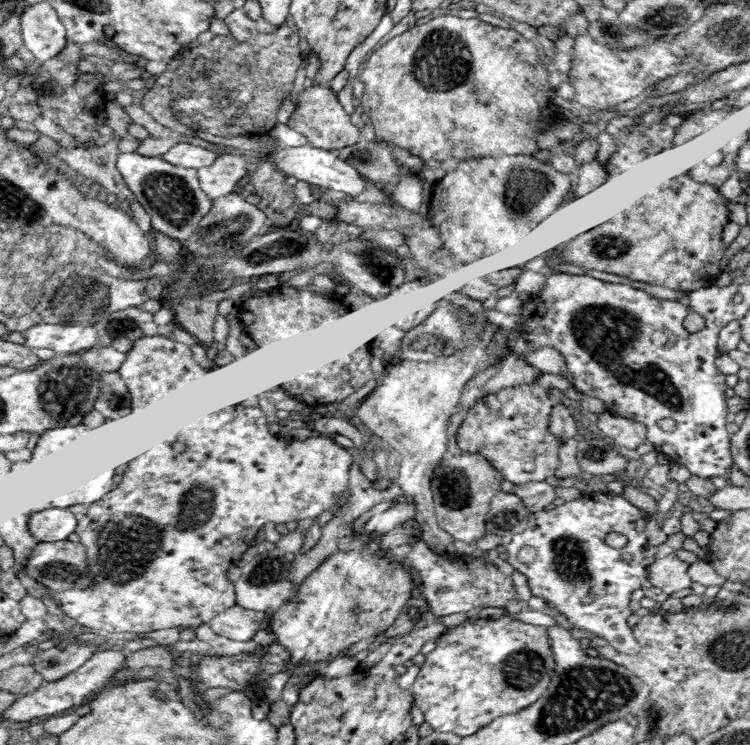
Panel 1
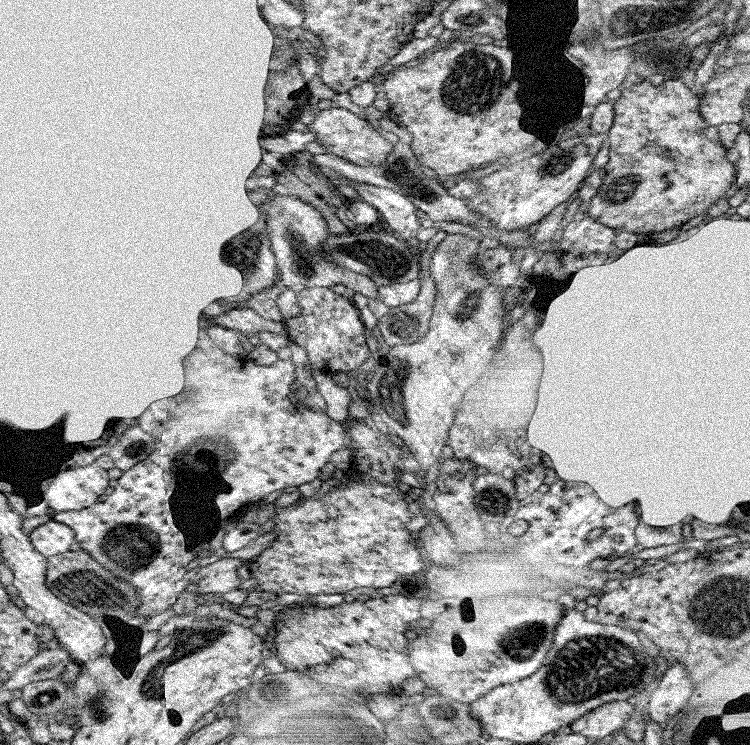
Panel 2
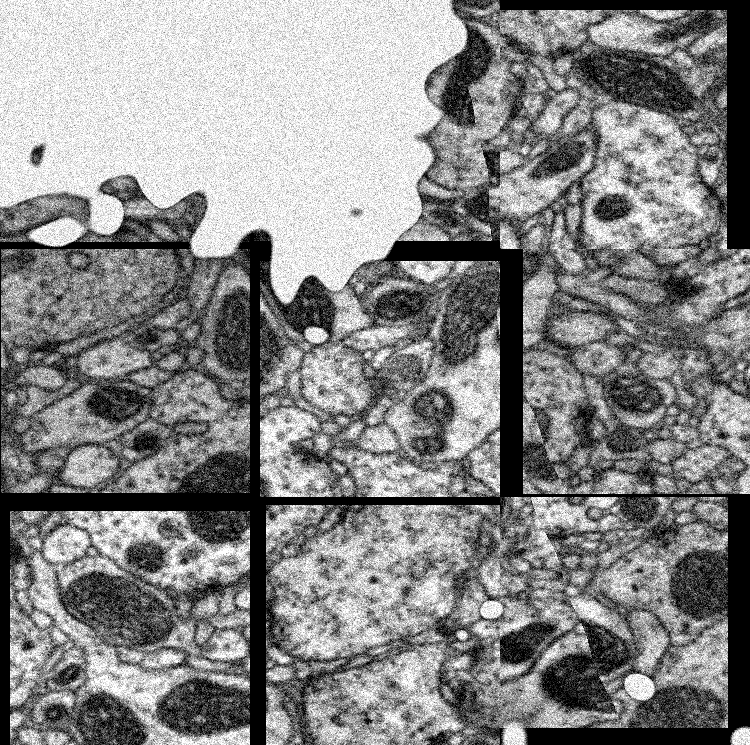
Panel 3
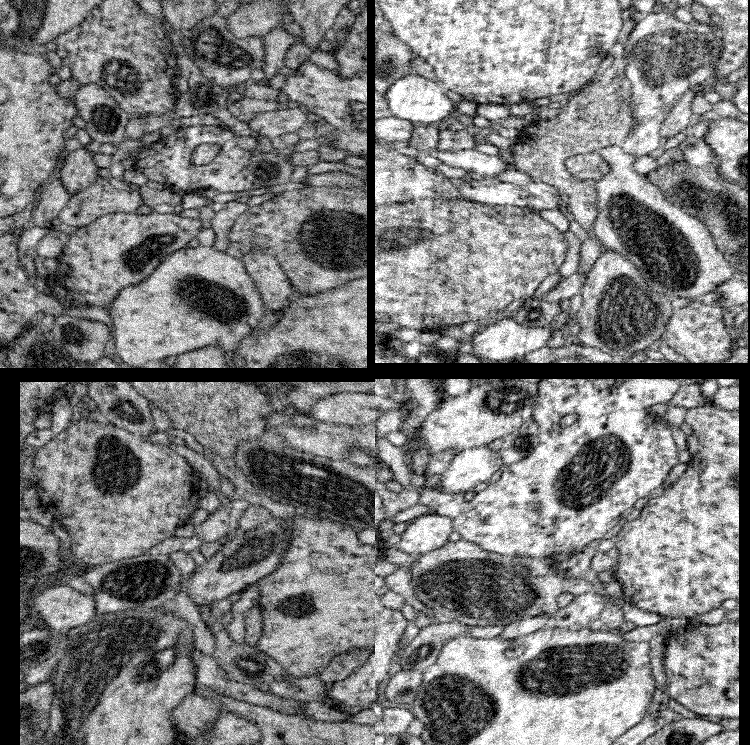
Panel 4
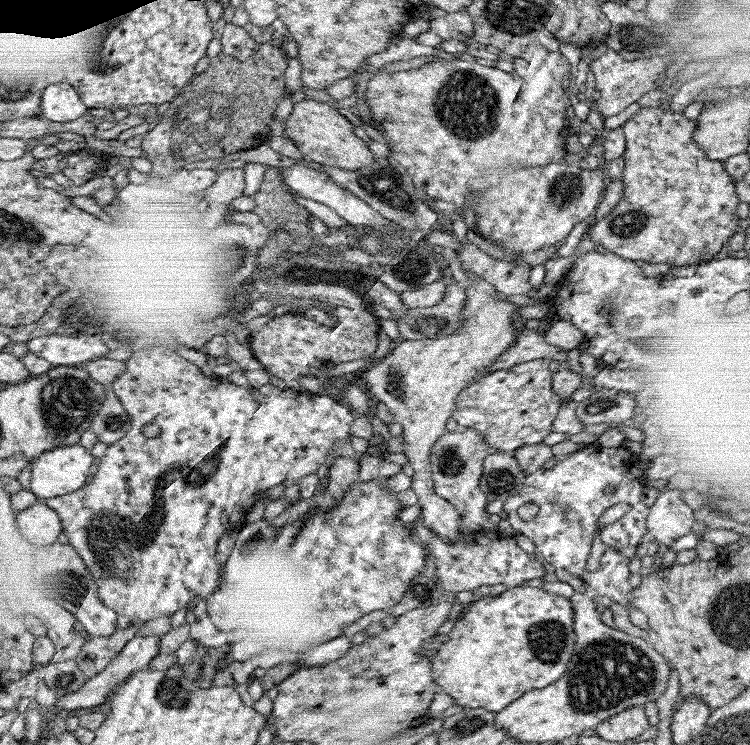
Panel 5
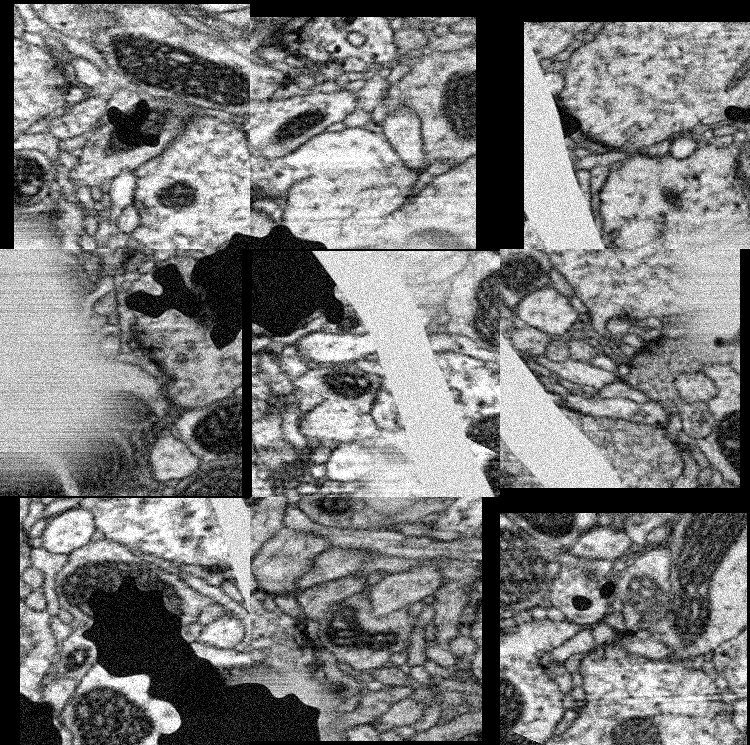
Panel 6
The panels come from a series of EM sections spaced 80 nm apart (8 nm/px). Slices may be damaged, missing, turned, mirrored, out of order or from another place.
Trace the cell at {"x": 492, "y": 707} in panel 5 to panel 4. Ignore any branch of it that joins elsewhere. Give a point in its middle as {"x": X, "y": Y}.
{"x": 119, "y": 249}

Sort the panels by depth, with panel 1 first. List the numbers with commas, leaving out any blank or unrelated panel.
1, 5, 2, 3, 4, 6

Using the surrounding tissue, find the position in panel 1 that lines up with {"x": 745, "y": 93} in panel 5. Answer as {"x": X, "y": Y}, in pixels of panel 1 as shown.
{"x": 739, "y": 96}

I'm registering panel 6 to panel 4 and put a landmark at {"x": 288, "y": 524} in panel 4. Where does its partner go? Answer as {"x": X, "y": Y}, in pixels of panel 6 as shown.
{"x": 155, "y": 112}

